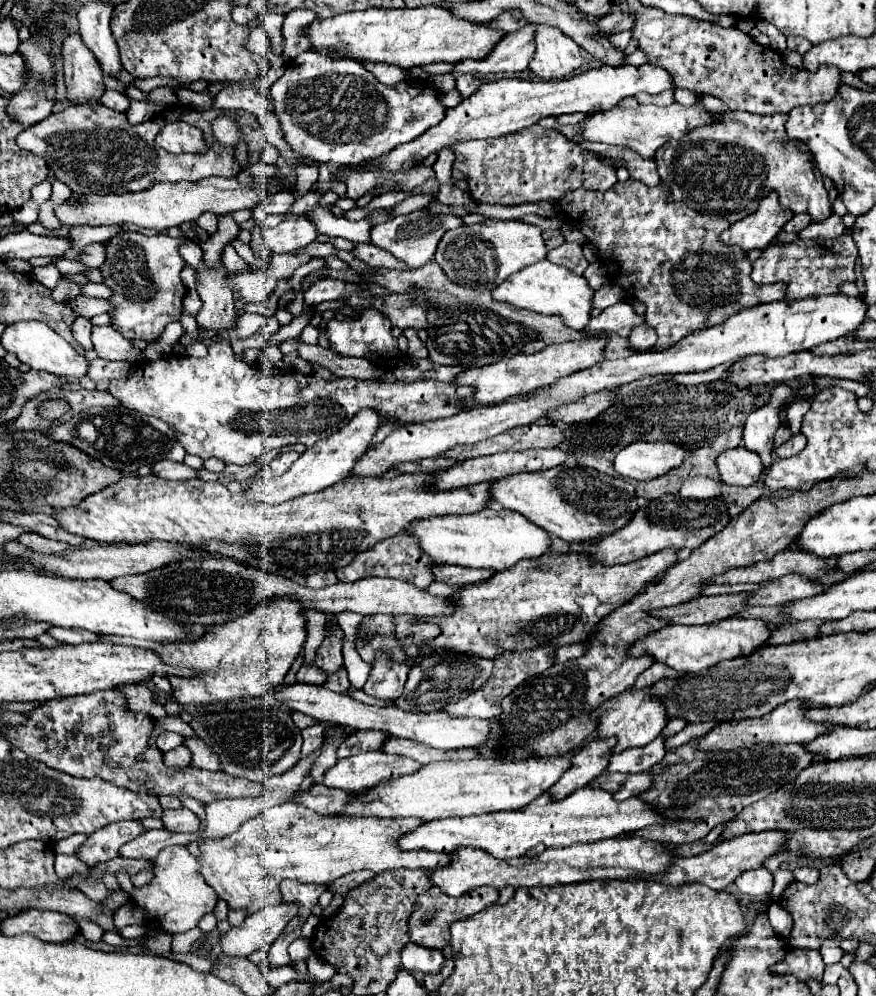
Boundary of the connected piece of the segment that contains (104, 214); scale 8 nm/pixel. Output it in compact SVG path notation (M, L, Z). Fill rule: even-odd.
M204 178L200 182L162 182L154 184L142 192L130 194L82 194L78 196L78 206L62 204L56 210L62 226L110 226L130 222L140 228L156 228L168 230L172 226L180 226L182 222L196 222L200 214L214 212L216 216L252 208L260 202L260 190L252 184L240 184L236 178Z

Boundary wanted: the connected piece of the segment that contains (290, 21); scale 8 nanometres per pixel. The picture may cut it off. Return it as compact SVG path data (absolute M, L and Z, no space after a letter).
M294 10L286 16L284 26L282 26L282 58L288 62L294 56L310 50L310 40L306 36L308 24L314 22L314 12L310 10Z

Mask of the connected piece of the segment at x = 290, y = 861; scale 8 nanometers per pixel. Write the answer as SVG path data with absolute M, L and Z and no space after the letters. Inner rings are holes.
M286 802L278 808L270 808L268 814L248 820L226 838L200 844L200 874L230 908L246 908L248 914L254 914L260 908L282 902L278 884L284 878L328 886L336 878L356 870L432 870L450 864L450 854L430 852L424 848L398 848L398 840L422 822L424 820L350 820L350 816L320 816L296 802ZM274 844L286 844L286 848L274 848Z

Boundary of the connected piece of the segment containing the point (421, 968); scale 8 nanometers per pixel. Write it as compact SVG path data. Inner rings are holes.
M408 942L402 952L402 968L410 972L416 980L422 980L426 974L436 974L440 972L444 964L444 954L432 948L422 948L414 942Z

